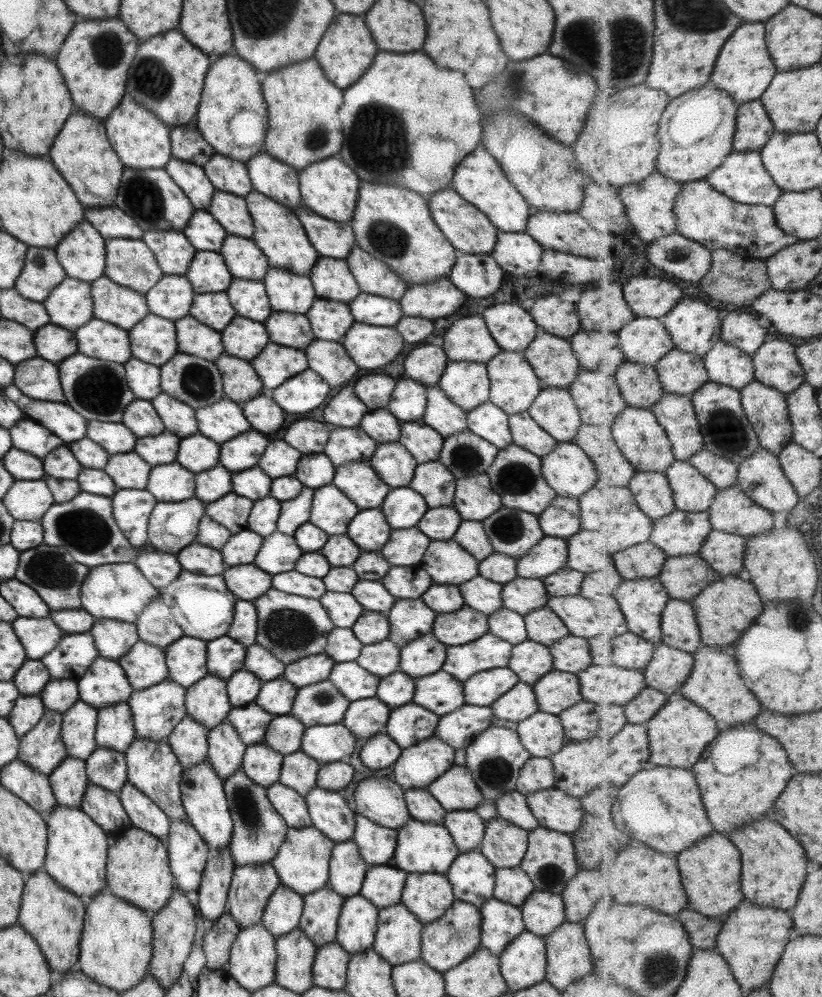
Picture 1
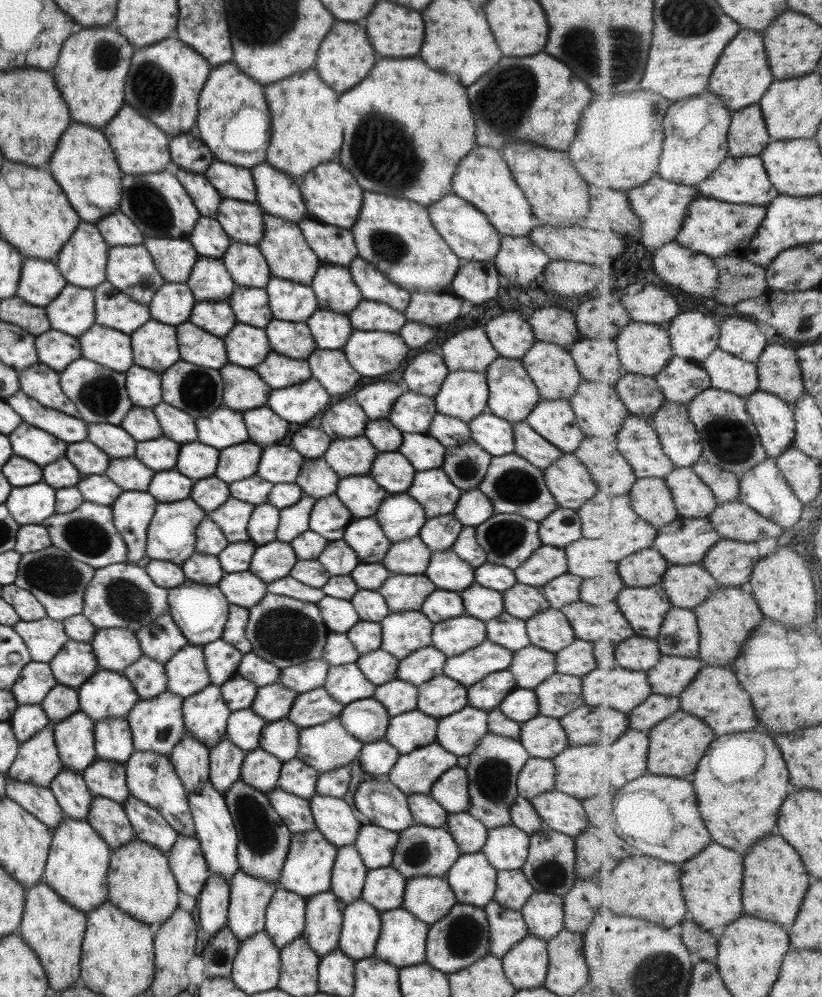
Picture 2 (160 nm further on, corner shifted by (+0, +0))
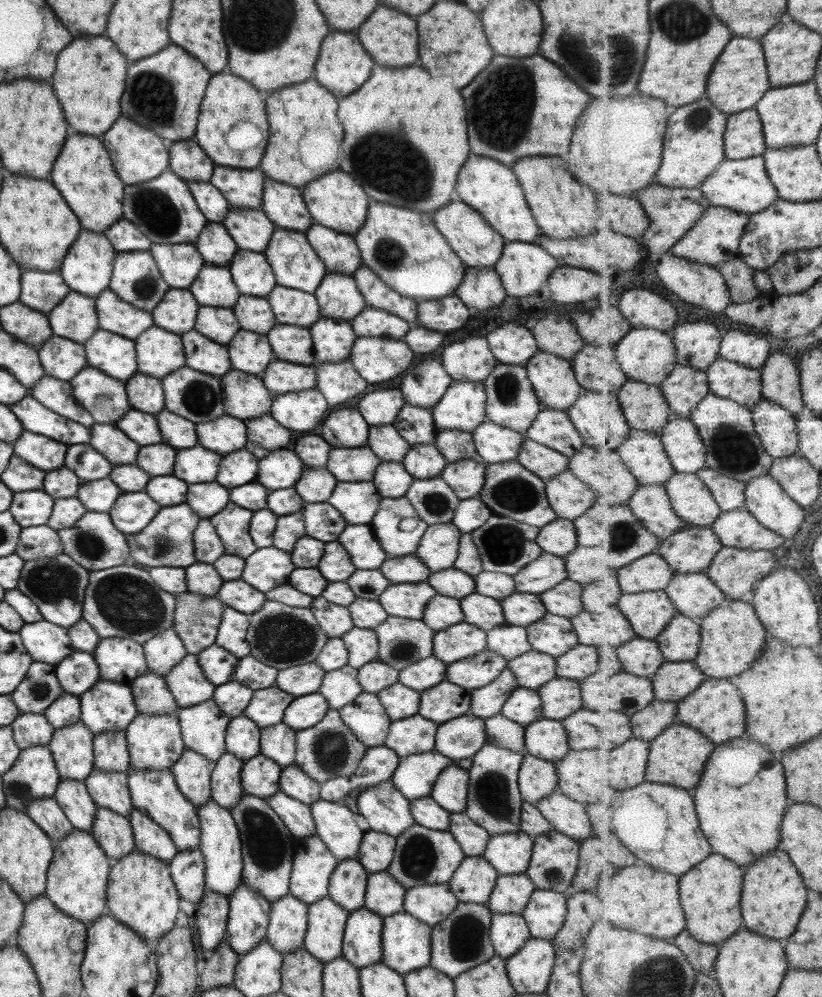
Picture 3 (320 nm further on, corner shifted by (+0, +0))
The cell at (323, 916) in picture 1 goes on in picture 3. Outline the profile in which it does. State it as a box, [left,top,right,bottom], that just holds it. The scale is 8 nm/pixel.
[302,897,348,964]

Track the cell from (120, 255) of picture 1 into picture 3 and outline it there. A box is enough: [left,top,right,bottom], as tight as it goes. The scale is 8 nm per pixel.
[108,250,170,312]

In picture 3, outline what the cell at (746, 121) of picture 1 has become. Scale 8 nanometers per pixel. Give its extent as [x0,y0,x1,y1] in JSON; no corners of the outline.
[725,108,768,159]

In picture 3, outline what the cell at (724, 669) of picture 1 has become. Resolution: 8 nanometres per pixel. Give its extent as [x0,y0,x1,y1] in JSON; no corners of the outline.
[677,678,746,745]

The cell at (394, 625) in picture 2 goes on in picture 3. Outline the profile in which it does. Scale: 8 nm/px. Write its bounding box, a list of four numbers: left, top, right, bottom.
[372,616,434,671]

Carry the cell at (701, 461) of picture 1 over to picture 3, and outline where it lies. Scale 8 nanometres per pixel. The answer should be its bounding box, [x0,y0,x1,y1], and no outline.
[697,467,746,512]

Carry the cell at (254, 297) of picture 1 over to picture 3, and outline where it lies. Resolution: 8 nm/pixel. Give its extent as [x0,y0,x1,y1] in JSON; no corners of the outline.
[231,294,276,336]

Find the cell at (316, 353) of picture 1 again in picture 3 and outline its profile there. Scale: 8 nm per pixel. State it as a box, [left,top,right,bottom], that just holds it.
[313,361,367,406]

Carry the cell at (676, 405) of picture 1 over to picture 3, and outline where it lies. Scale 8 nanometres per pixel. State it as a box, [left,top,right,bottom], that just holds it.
[659,411,707,474]

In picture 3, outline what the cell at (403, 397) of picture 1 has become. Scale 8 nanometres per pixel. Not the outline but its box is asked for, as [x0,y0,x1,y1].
[391,403,436,444]

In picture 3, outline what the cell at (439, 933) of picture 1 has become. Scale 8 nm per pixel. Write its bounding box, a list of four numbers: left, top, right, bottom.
[428,902,494,979]

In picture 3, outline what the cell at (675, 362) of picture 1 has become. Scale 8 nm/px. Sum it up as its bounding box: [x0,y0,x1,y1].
[660,364,711,419]

